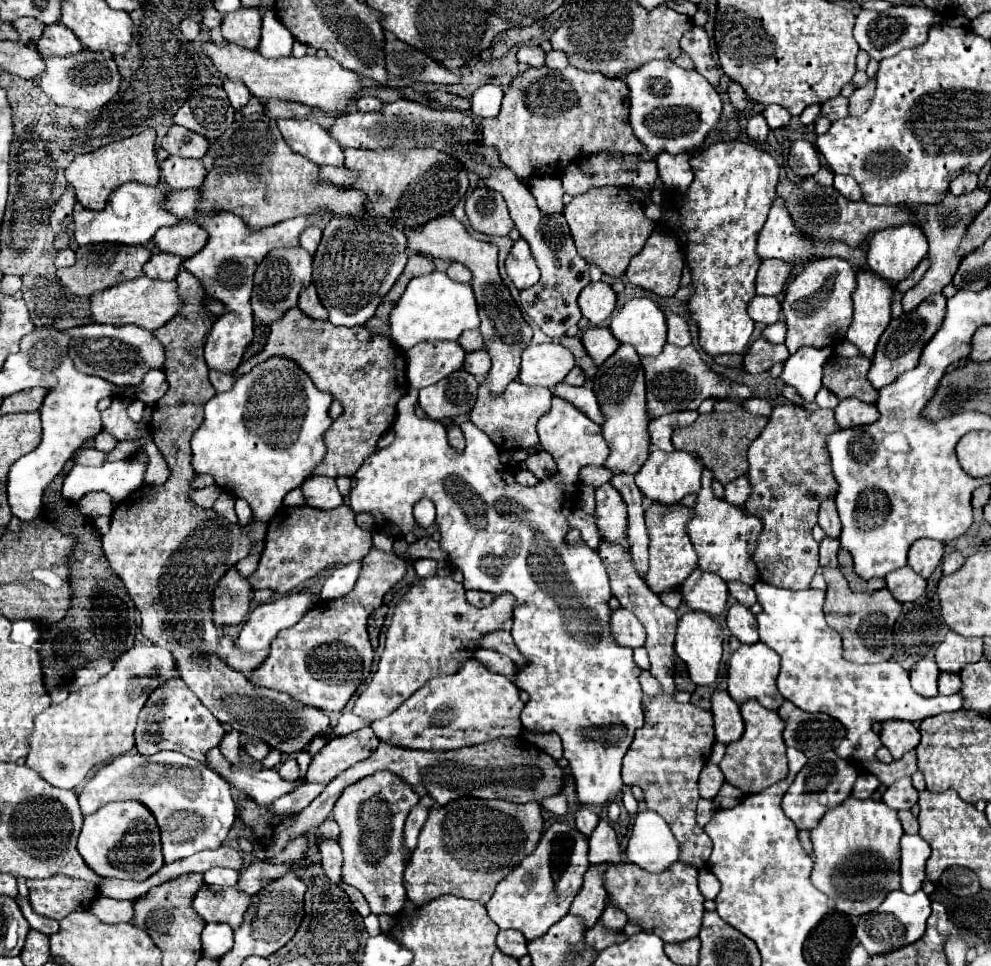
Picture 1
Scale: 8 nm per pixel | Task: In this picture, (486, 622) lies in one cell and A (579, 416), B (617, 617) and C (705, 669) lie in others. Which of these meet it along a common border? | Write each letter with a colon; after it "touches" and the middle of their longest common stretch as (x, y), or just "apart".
A: touches (513, 603)
B: apart
C: apart

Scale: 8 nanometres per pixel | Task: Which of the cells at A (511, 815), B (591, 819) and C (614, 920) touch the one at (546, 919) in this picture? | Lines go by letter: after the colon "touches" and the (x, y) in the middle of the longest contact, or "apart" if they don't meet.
A: touches (514, 867)
B: touches (581, 832)
C: apart

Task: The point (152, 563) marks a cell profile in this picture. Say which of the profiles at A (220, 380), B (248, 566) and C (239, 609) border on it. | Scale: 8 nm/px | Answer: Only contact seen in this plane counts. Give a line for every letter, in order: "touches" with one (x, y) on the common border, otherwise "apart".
A: touches (211, 383)
B: touches (241, 559)
C: touches (212, 596)

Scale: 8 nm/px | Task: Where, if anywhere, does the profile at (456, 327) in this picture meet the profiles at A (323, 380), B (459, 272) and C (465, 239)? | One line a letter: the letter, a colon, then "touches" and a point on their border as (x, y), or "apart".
A: touches (396, 343)
B: touches (455, 279)
C: touches (476, 303)

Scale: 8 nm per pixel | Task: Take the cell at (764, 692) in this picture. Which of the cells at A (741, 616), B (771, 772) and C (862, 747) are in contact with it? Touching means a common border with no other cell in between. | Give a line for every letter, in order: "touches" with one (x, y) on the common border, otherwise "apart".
A: touches (751, 643)
B: touches (760, 704)
C: touches (779, 667)

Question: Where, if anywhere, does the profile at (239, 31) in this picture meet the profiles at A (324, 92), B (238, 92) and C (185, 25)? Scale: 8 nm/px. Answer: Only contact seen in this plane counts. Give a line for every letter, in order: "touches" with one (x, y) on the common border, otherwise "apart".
A: touches (240, 45)
B: apart
C: apart

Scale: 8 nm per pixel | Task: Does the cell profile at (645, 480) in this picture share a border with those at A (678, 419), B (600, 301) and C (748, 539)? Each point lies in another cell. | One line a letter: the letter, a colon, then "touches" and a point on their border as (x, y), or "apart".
A: touches (662, 449)
B: apart
C: touches (701, 481)

